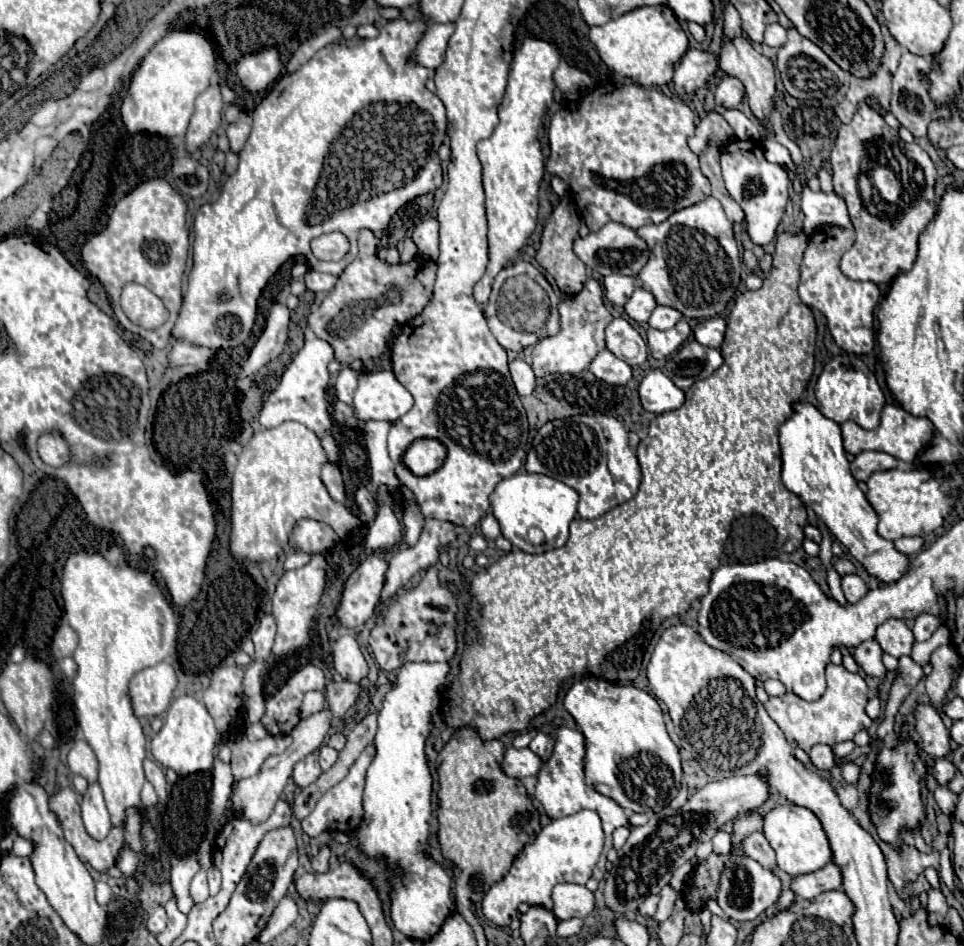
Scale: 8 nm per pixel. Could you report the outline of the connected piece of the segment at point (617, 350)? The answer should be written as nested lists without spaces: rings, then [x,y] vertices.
[[[613,318],[605,330],[607,348],[629,366],[641,366],[647,362],[647,342],[625,318]]]

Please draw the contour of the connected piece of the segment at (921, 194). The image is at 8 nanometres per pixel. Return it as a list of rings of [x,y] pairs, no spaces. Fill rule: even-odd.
[[[861,104],[855,118],[839,128],[839,136],[835,140],[835,148],[829,156],[829,162],[833,170],[835,194],[839,194],[847,202],[849,216],[855,228],[855,244],[841,258],[841,272],[845,272],[845,276],[849,276],[851,280],[873,282],[873,284],[889,284],[901,272],[909,272],[909,268],[913,268],[917,258],[919,236],[921,232],[925,232],[925,228],[937,214],[937,202],[935,202],[937,170],[929,154],[919,144],[903,142],[897,130],[889,128],[875,110],[871,110],[867,104]],[[863,174],[871,180],[873,186],[873,196],[867,200],[861,196],[859,190],[859,176]]]

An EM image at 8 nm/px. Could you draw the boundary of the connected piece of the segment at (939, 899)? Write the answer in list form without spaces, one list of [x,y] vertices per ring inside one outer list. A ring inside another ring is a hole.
[[[929,888],[929,900],[927,900],[927,912],[929,912],[929,922],[931,924],[943,924],[945,916],[947,916],[947,902],[945,902],[945,896],[941,890],[937,888]]]

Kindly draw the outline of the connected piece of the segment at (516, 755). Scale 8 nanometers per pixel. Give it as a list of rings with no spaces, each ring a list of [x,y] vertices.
[[[507,748],[505,750],[505,760],[503,760],[503,772],[507,776],[515,776],[515,778],[525,778],[525,776],[535,776],[539,774],[539,770],[545,766],[545,762],[531,752],[529,748]]]

